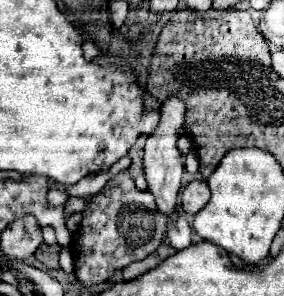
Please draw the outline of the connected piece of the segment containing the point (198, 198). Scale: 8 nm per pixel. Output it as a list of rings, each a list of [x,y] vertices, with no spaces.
[[[192,180],[182,192],[182,208],[188,214],[200,212],[210,200],[210,188],[204,180]]]

